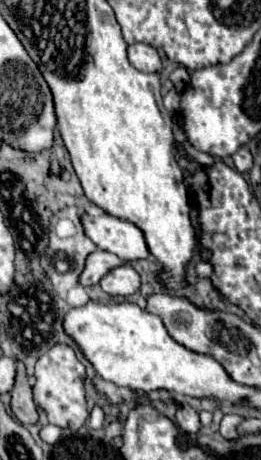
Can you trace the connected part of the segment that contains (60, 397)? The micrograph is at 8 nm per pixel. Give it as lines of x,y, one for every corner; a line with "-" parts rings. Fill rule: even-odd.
54,344
38,362
36,362
36,386
34,386
34,402
48,412
48,420
60,428
78,430
86,424
90,412
86,406
84,394
84,378
86,368
76,358
74,350
68,344

